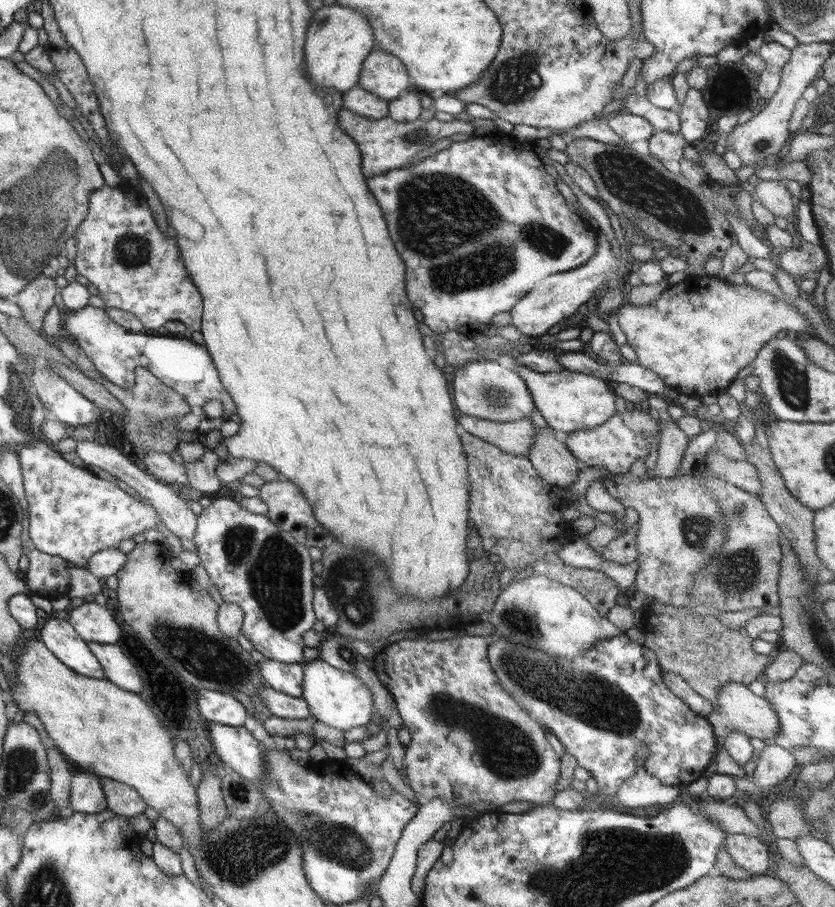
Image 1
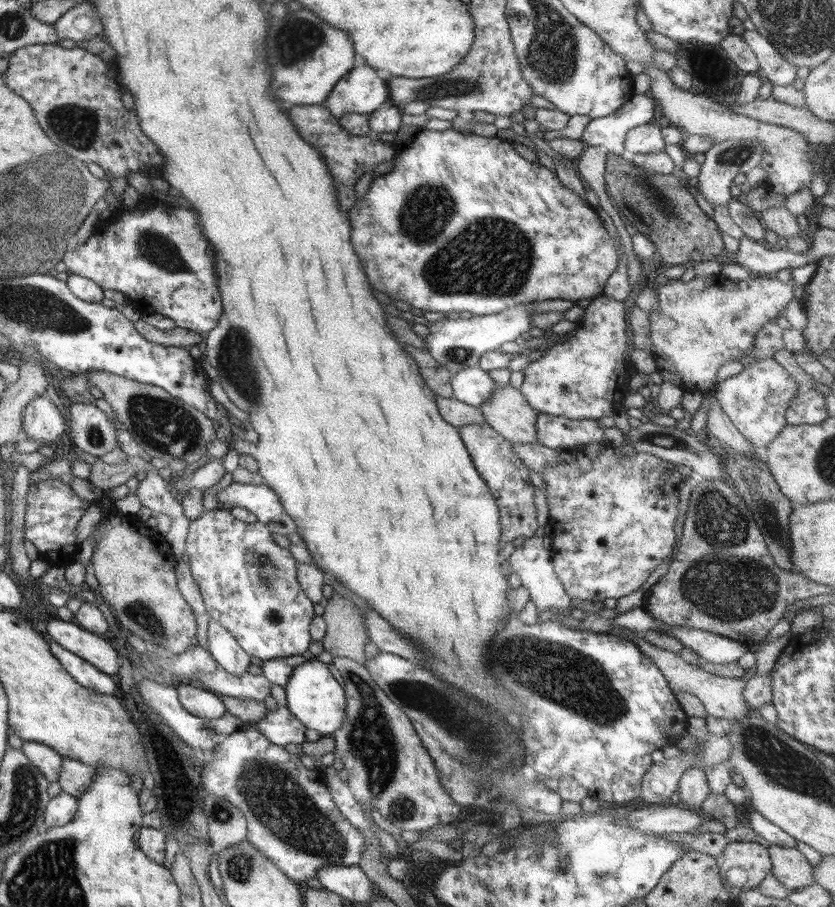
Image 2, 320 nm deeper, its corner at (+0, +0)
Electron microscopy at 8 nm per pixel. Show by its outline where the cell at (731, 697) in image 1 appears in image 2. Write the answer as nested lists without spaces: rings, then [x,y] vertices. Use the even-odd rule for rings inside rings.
[[[614,625],[608,633],[614,636],[622,636],[622,638],[633,642],[639,648],[639,651],[650,658],[659,668],[659,671],[666,677],[670,690],[674,694],[677,692],[689,692],[697,696],[705,706],[708,715],[735,721],[752,713],[752,710],[750,710],[743,697],[743,690],[747,683],[746,678],[724,678],[723,676],[710,674],[708,671],[702,670],[683,660],[679,653],[652,645],[644,639],[643,633],[633,632],[630,629],[616,625]]]

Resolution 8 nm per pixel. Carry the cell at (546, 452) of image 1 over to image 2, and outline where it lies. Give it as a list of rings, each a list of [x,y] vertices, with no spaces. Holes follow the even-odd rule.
[[[497,385],[479,406],[484,421],[511,443],[538,443],[538,411],[512,385]]]

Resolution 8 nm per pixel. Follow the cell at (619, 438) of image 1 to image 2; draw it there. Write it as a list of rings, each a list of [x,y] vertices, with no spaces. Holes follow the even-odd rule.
[[[538,413],[538,420],[536,420],[536,433],[537,442],[547,446],[551,449],[559,451],[574,452],[584,445],[593,443],[594,441],[599,443],[606,443],[604,440],[604,430],[599,425],[598,421],[594,420],[571,420],[562,416],[552,416],[551,414]]]

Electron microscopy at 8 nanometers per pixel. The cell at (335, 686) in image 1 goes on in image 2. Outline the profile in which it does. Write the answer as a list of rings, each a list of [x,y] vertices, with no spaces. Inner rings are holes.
[[[312,658],[292,671],[283,686],[286,693],[286,708],[310,730],[317,730],[324,737],[340,728],[346,708],[345,690],[328,669],[328,664]]]

